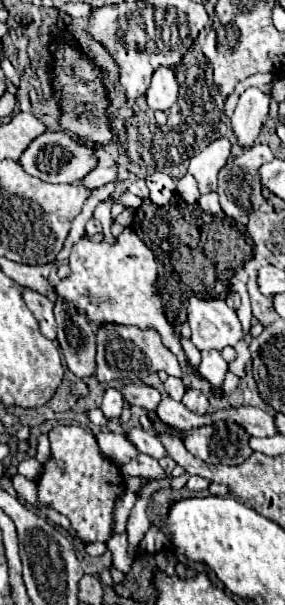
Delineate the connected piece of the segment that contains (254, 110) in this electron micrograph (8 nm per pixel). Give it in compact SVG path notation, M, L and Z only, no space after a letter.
M249 88L241 94L233 112L231 124L241 148L249 148L261 132L261 126L269 112L269 96L257 88Z

